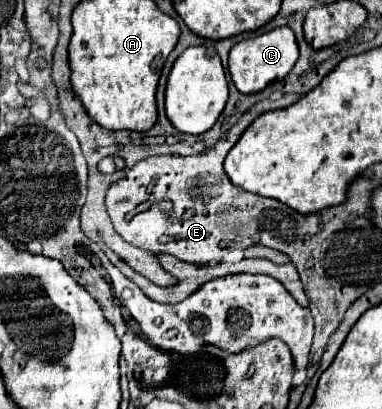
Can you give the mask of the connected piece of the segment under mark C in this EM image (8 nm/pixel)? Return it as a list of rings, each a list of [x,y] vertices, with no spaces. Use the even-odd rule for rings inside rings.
[[[281,26],[267,34],[235,44],[229,52],[229,72],[231,72],[233,84],[241,94],[255,94],[265,90],[271,82],[285,78],[295,66],[297,58],[299,58],[299,48],[295,42],[295,34],[293,30],[289,30],[289,26]]]

